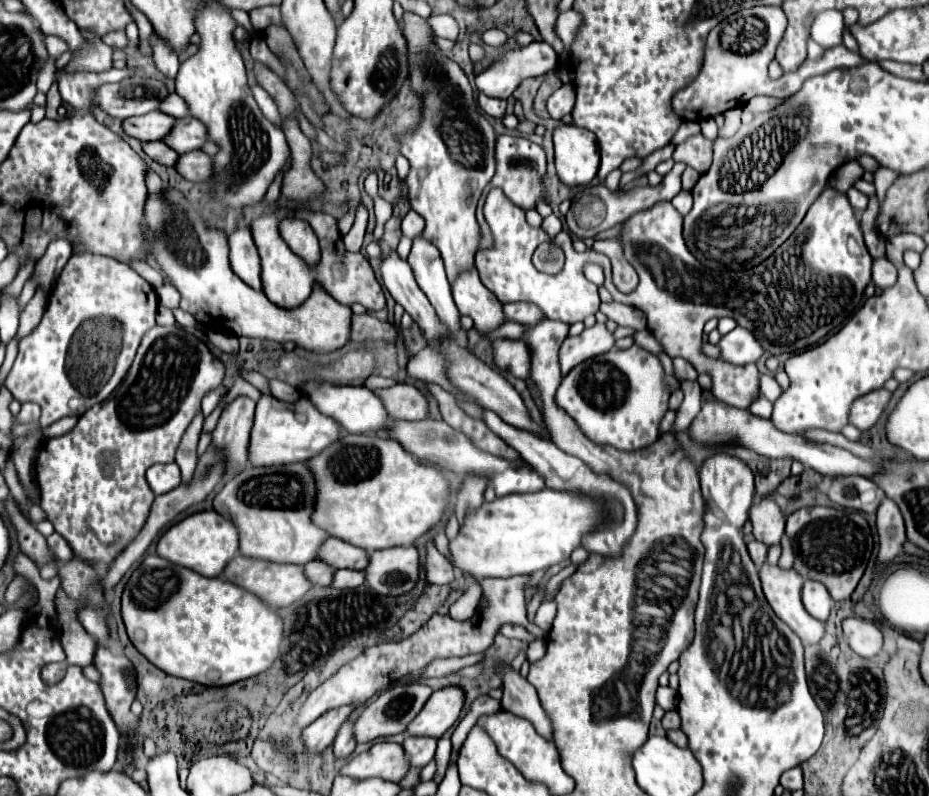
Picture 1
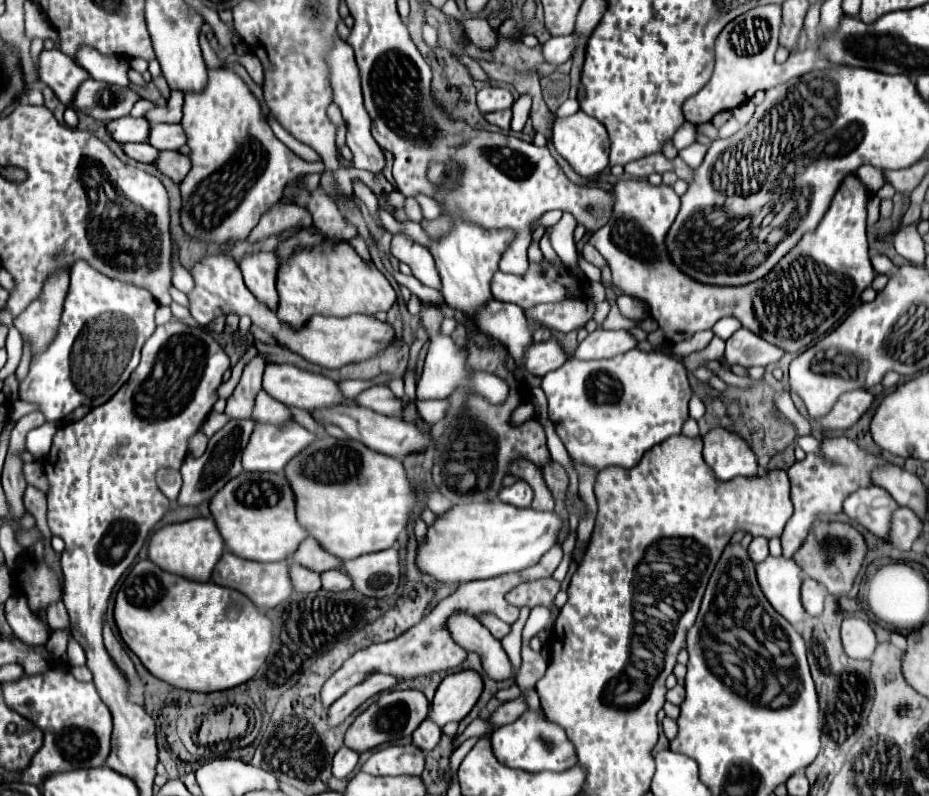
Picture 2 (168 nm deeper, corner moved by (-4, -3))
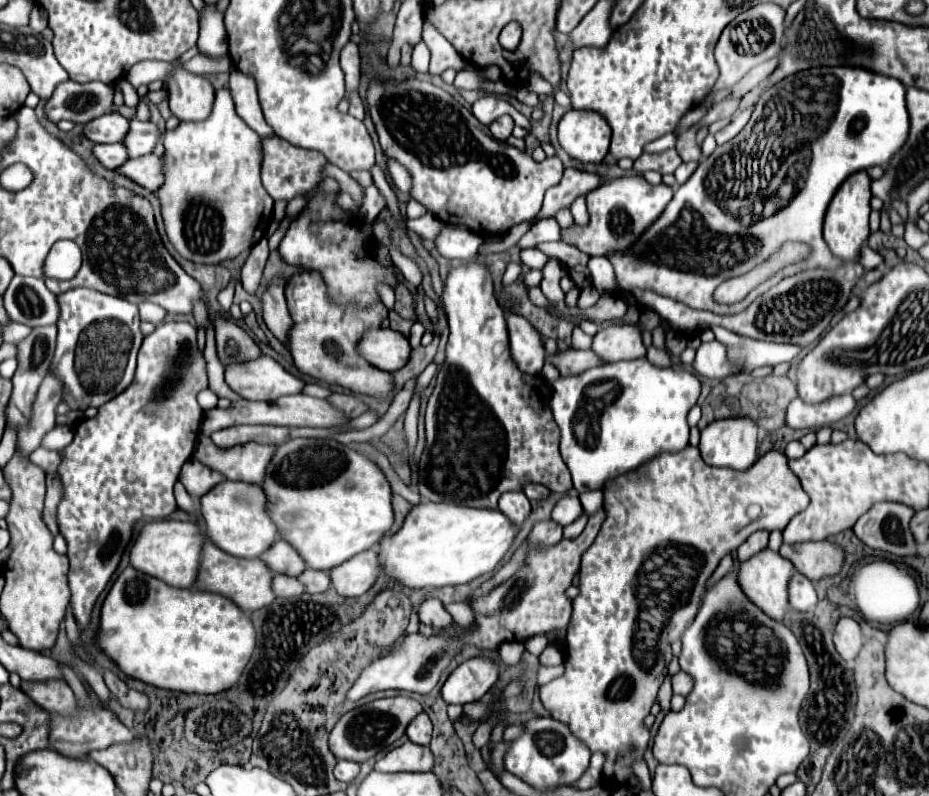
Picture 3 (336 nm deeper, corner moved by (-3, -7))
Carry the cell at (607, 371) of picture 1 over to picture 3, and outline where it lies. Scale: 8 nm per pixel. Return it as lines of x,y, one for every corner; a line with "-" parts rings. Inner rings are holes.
646,357
606,363
586,369
580,375
558,377
550,387
554,391
550,409
562,435
560,453
572,473
574,489
578,493
600,489
606,479
614,479
622,473
628,473
646,463
646,459
656,457
658,453
684,449
688,445
686,417
700,395
698,377
694,373
674,367
656,367

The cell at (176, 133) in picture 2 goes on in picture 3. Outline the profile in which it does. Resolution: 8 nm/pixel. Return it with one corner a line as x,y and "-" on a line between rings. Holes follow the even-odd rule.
130,121
130,131
124,139
124,145
128,147
130,157
142,157
146,153
152,153
158,139
160,139
160,129
152,121

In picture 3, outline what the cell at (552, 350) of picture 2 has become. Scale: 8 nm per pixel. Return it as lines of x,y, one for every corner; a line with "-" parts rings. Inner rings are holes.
566,349
558,353
546,355
546,361
550,361
560,375
578,375
590,367
596,367
602,363
602,359
594,351
578,351
578,349

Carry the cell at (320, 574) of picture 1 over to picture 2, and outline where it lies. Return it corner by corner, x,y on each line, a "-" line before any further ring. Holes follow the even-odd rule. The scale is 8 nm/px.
293,563
289,567
289,577
291,577
291,585
295,591
301,593
311,593
311,591
319,591
321,589
321,577
315,571
309,571
305,567
299,567
297,563

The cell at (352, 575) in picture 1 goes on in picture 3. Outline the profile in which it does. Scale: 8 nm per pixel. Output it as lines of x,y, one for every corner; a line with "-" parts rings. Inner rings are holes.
306,569
306,573
302,573
298,579
306,585
308,593
322,593
322,591
330,589
330,575
328,575
328,571

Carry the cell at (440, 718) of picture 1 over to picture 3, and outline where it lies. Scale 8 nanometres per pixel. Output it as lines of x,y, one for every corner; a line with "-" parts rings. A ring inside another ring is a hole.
474,657
458,665
442,685
442,699
448,705
466,705
478,701
498,679
498,667
484,659

